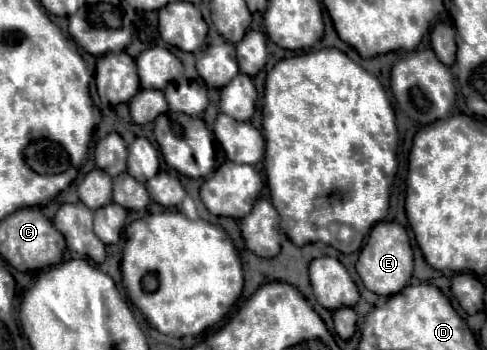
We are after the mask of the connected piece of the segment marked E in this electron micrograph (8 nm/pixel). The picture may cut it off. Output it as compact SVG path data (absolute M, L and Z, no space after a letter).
M377 222L369 234L367 244L359 254L357 272L363 284L379 296L391 296L397 294L401 288L405 288L413 274L413 250L409 242L407 252L407 230L397 222Z

